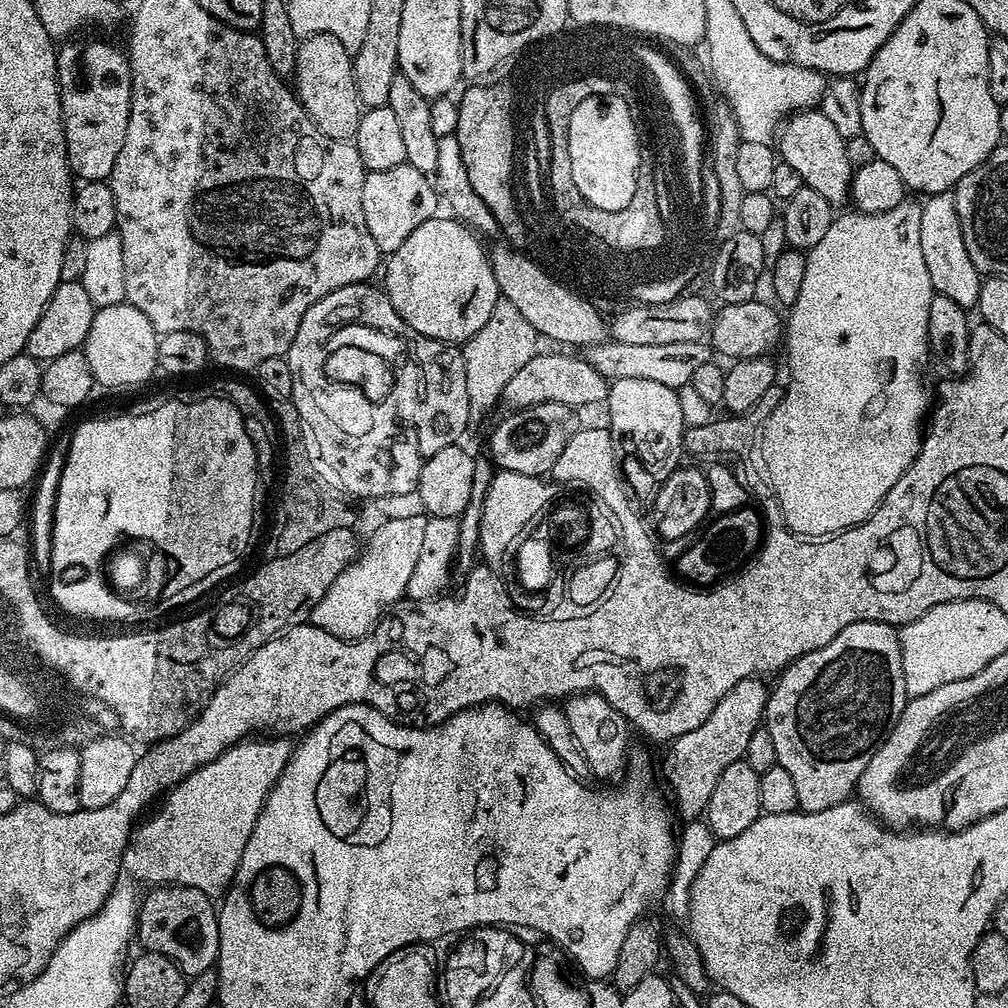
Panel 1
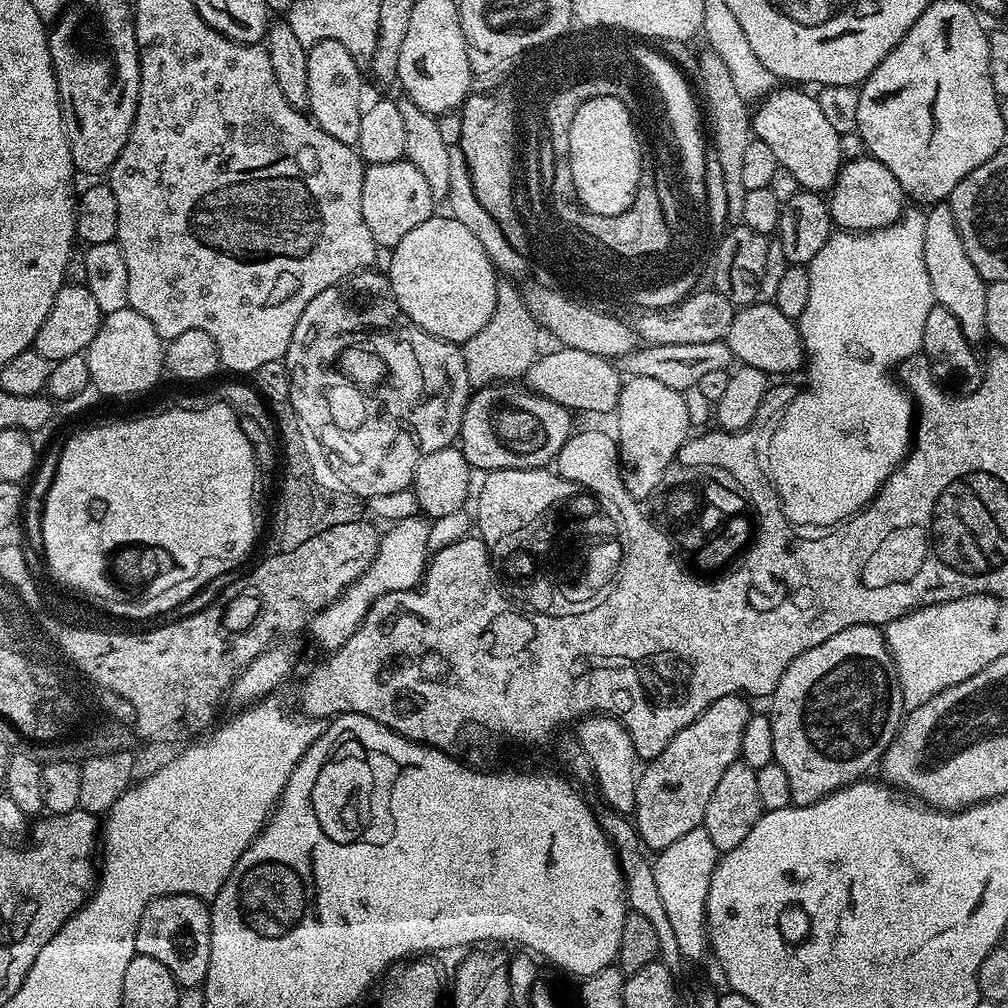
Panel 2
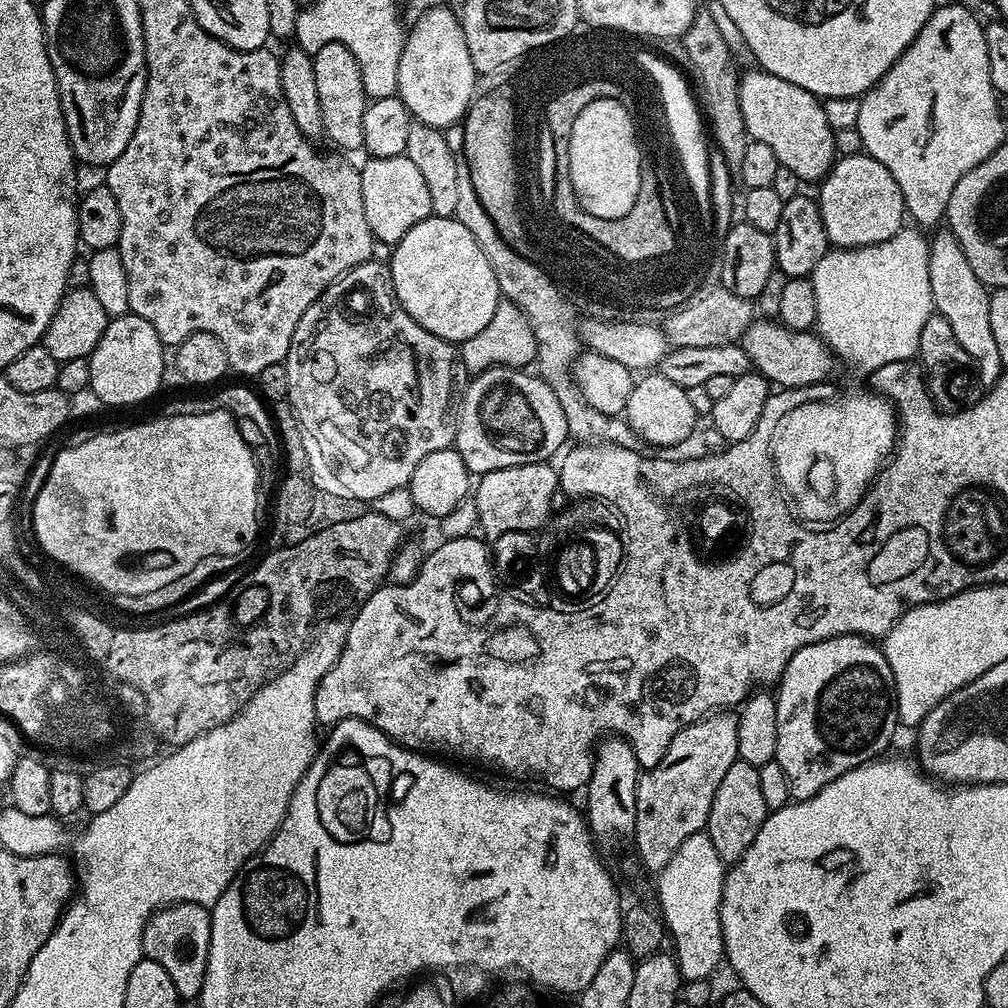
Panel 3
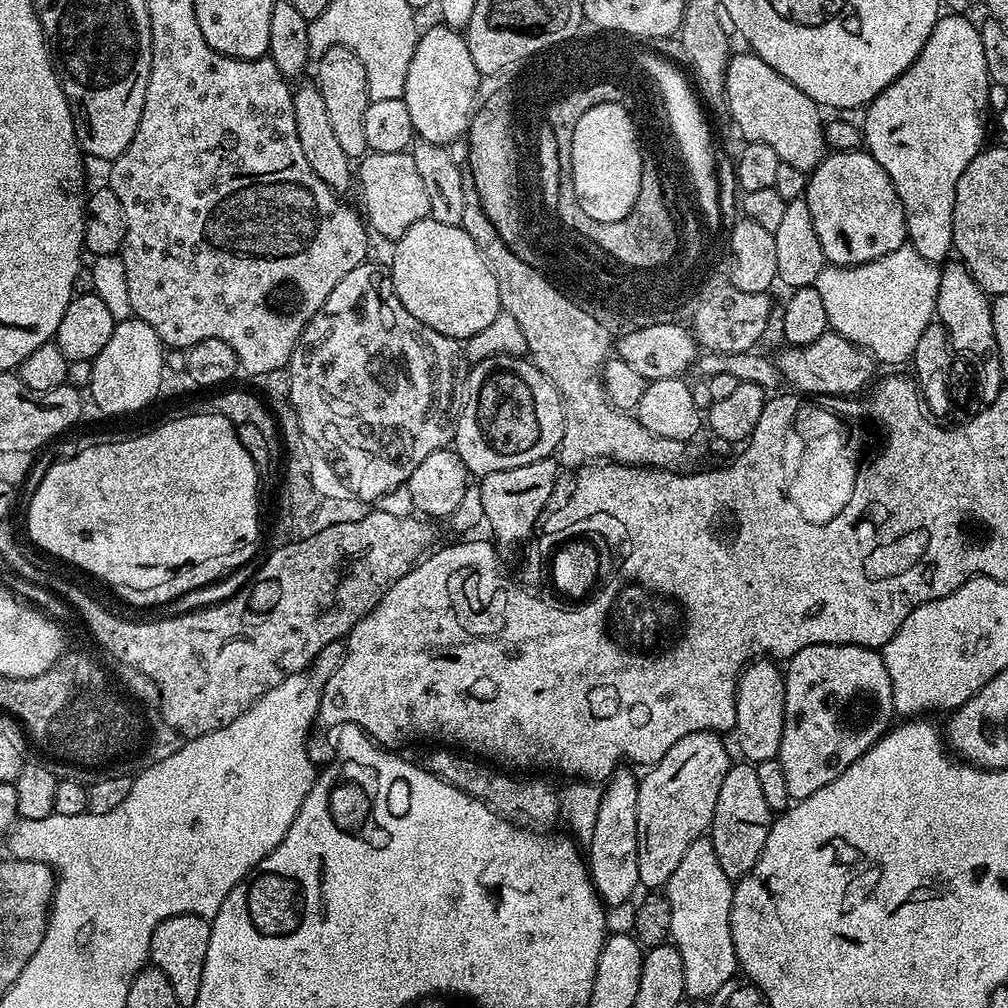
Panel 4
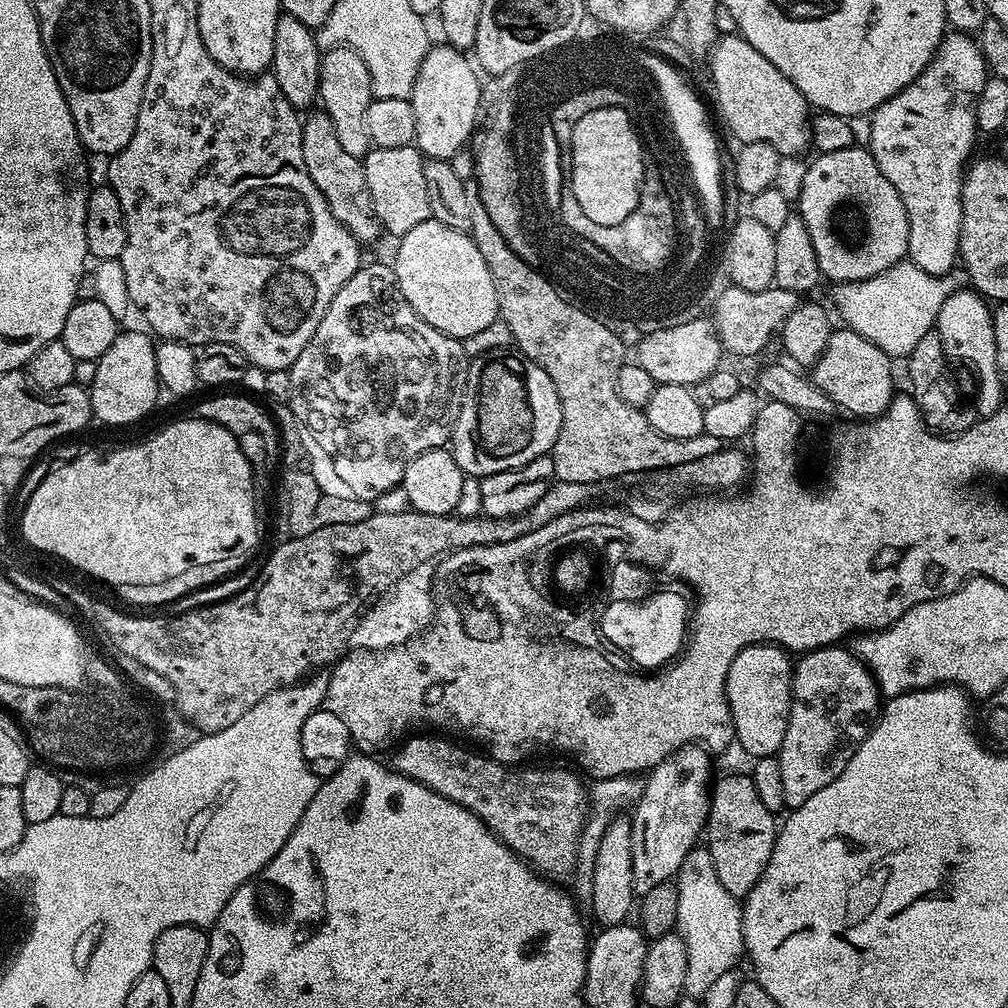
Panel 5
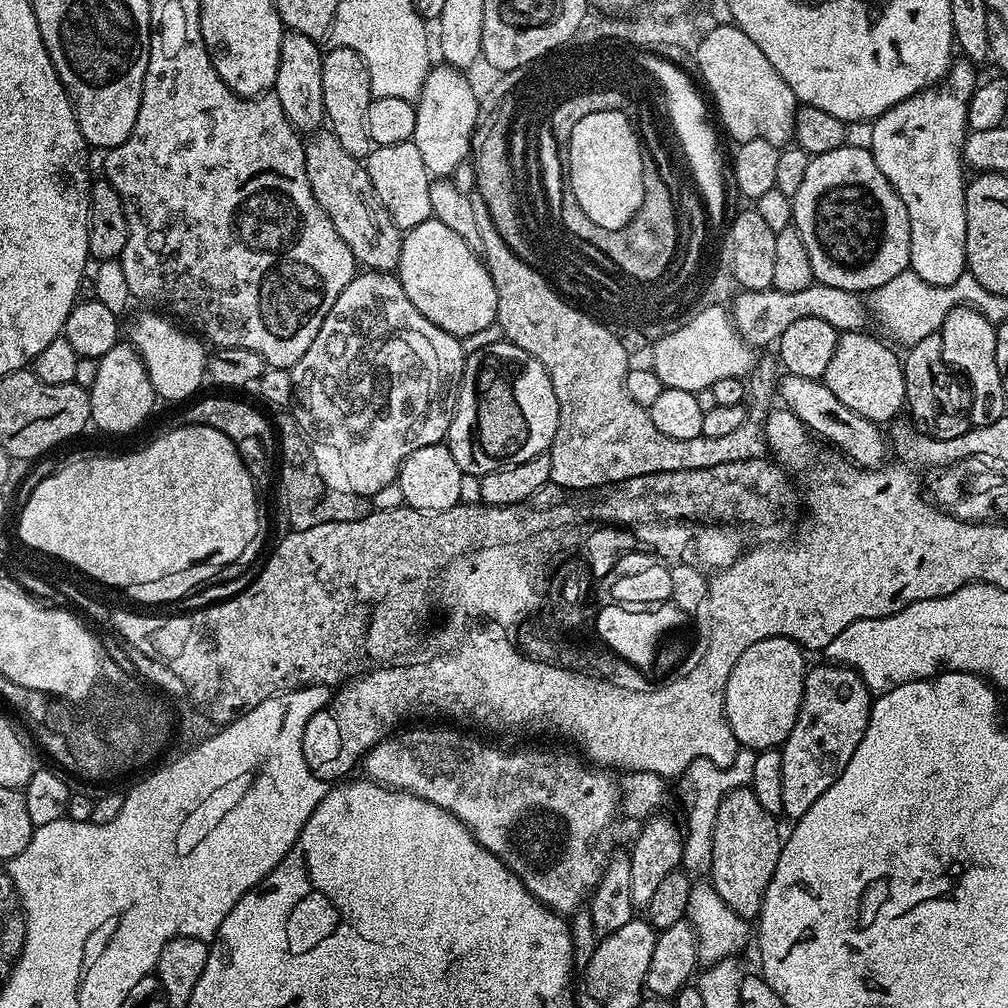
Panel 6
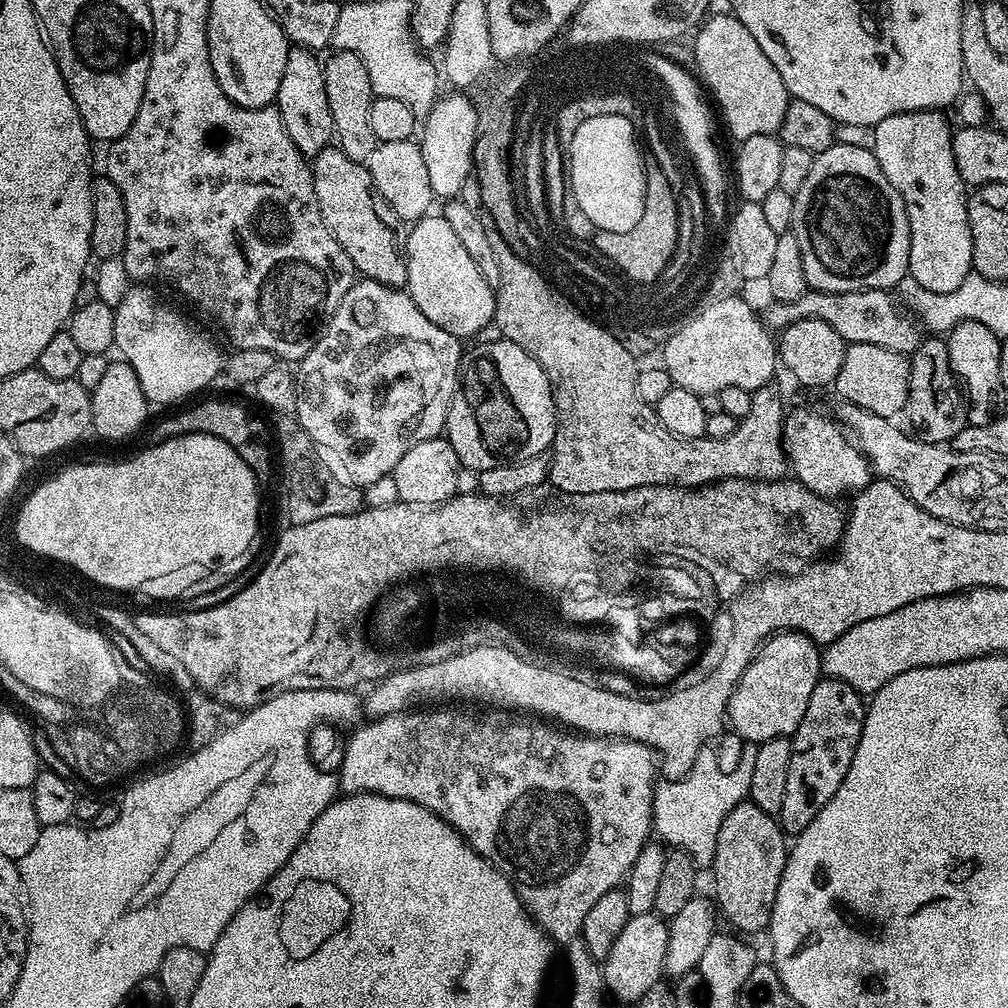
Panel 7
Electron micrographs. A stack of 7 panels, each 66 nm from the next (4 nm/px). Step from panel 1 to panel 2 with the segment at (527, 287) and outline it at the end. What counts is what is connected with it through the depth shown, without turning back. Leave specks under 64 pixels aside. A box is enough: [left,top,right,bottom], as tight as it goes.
[526,286,638,358]

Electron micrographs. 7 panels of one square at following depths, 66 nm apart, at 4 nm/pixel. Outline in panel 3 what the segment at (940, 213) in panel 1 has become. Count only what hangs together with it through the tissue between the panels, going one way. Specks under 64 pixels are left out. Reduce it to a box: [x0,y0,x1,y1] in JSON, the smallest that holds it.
[928,230,1005,386]

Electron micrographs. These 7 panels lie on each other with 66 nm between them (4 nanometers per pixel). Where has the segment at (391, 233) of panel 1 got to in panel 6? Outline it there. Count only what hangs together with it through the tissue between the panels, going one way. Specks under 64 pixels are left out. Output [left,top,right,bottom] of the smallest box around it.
[366,140,433,230]

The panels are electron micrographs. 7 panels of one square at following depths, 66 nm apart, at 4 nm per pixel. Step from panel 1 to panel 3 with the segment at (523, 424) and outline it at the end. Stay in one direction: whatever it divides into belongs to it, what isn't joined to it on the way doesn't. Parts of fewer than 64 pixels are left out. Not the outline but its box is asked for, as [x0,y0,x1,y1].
[454,367,569,473]

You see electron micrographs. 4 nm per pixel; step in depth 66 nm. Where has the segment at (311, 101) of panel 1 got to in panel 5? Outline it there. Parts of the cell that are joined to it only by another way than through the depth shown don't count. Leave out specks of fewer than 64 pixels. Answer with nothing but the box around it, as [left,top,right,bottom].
[318,47,373,158]

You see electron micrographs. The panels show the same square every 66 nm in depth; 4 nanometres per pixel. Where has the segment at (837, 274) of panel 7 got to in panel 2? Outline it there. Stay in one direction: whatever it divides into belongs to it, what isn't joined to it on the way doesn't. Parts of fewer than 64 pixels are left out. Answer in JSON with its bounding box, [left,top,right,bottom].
[827,154,906,232]

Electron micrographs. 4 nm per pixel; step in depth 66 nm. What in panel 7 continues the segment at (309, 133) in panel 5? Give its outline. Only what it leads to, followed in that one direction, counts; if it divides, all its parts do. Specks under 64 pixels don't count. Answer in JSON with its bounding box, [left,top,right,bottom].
[310,146,408,289]

